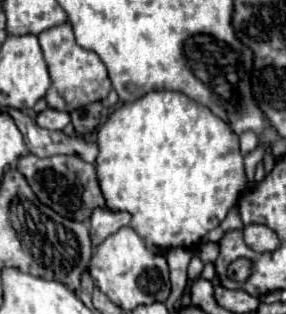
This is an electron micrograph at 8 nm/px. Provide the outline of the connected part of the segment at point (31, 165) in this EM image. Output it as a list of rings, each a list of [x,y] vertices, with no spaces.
[[[26,154],[22,156],[22,160],[18,160],[18,172],[24,174],[38,200],[42,200],[42,204],[50,206],[54,212],[58,212],[64,218],[76,222],[88,222],[96,208],[106,208],[94,166],[78,156],[60,154],[50,158],[38,158],[34,154]]]

